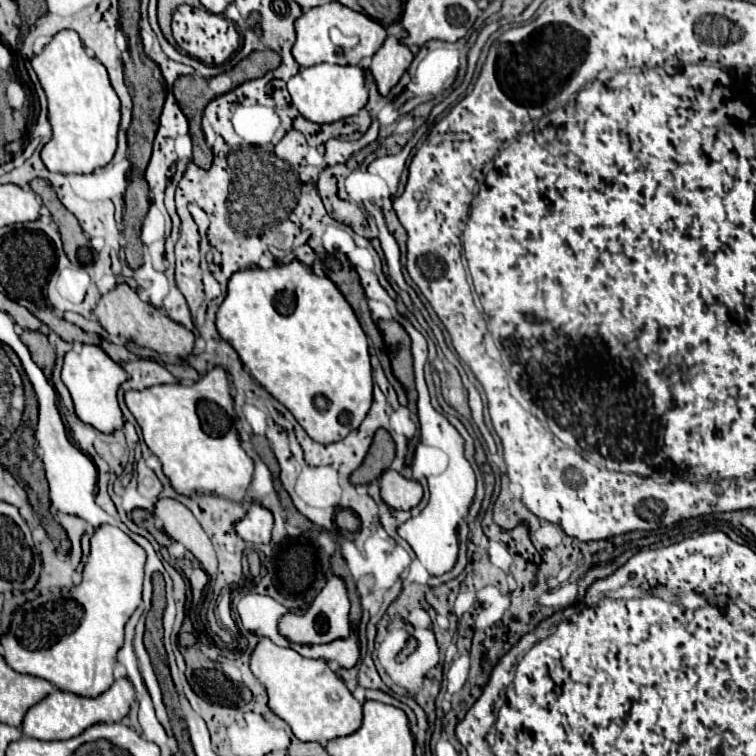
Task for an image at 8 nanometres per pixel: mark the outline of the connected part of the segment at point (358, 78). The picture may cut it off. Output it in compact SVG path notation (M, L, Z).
M318 64L310 68L300 68L300 72L288 80L288 92L298 112L308 122L316 122L316 124L330 124L330 122L354 116L368 102L364 72L358 66Z

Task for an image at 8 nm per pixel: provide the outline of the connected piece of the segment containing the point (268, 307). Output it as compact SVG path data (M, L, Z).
M296 260L288 266L274 266L270 270L240 270L232 274L228 282L228 294L216 314L216 328L222 340L238 352L250 376L292 412L314 442L338 442L366 418L372 404L368 338L350 304L326 276L316 276Z

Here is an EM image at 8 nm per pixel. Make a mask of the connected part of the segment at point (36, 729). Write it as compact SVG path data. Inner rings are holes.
M116 680L106 692L102 692L96 698L84 698L78 694L70 694L54 688L44 700L34 704L26 712L22 734L36 740L68 740L82 734L92 724L122 720L128 714L132 702L134 702L134 686L128 680Z

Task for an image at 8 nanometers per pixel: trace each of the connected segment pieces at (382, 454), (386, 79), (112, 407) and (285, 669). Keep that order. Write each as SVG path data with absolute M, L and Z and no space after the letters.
M380 428L376 432L376 438L372 440L372 446L370 446L364 462L360 464L358 470L352 472L350 482L354 486L370 484L372 480L380 478L380 474L390 466L392 460L394 460L394 442L392 442L390 434L384 428Z
M388 36L386 42L380 46L380 50L372 56L370 72L376 80L378 92L386 96L400 80L400 76L408 70L412 62L412 52L406 44L400 42L396 36Z
M78 344L64 356L64 366L62 366L62 382L72 394L76 416L94 426L100 432L114 432L122 428L122 412L116 400L116 390L118 386L128 378L128 374L122 370L120 364L116 364L100 346L94 344Z
M262 636L250 654L250 670L266 686L270 710L286 720L302 742L326 742L338 736L348 736L362 724L362 704L322 658L304 658L296 650L276 646L270 638Z

